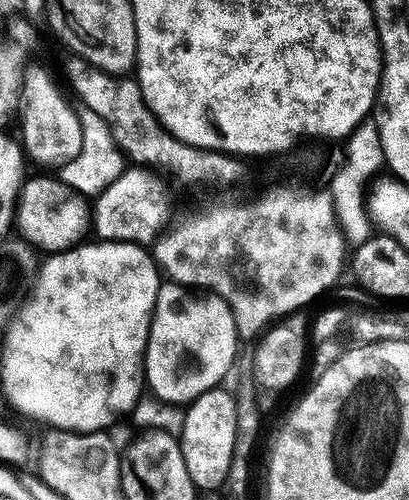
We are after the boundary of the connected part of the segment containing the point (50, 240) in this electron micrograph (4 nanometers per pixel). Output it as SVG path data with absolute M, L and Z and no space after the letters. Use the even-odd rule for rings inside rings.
M57 176L34 177L25 182L16 210L17 228L22 228L21 236L31 246L43 245L47 254L69 249L81 242L82 237L92 229L92 212L87 194L79 193Z

